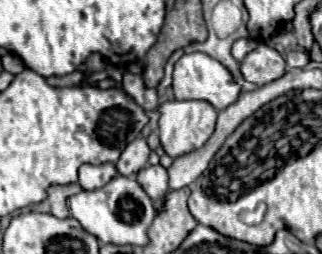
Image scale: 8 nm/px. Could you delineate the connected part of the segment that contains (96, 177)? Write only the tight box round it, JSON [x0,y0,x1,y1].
[78,163,118,189]

